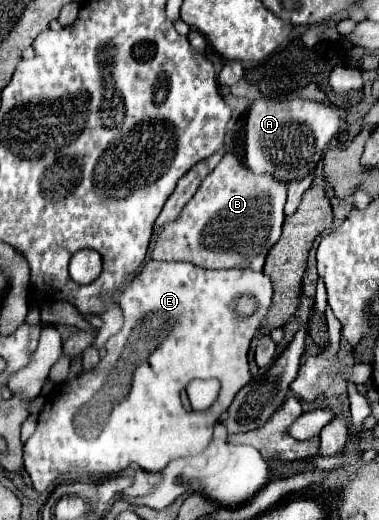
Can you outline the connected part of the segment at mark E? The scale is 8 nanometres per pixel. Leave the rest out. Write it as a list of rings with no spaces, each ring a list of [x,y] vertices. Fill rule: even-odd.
[[[149,261],[135,277],[131,277],[121,293],[119,293],[119,307],[123,311],[123,327],[117,335],[109,337],[109,341],[105,343],[105,357],[99,361],[99,365],[91,371],[83,371],[77,379],[73,381],[67,381],[65,387],[57,387],[49,397],[47,397],[47,403],[41,411],[41,417],[39,417],[39,423],[37,423],[37,429],[35,433],[27,439],[25,447],[23,447],[23,461],[25,461],[25,471],[29,473],[31,481],[33,481],[33,487],[43,493],[57,477],[61,475],[83,475],[83,473],[89,473],[89,475],[113,475],[113,473],[121,473],[123,469],[127,469],[131,463],[137,463],[143,471],[149,471],[149,473],[159,473],[171,459],[175,457],[187,457],[187,455],[195,455],[195,453],[201,453],[207,443],[211,441],[211,435],[213,435],[213,425],[221,419],[221,415],[229,409],[233,397],[237,395],[237,391],[247,385],[247,381],[251,379],[249,375],[249,363],[247,363],[247,349],[251,345],[251,339],[257,331],[257,327],[261,325],[269,305],[271,305],[271,297],[273,297],[273,289],[271,289],[271,281],[265,273],[255,273],[255,271],[249,271],[249,269],[219,269],[219,271],[209,271],[209,269],[201,269],[201,267],[195,267],[191,263],[161,263],[161,261]],[[243,295],[249,295],[255,299],[257,303],[257,309],[253,315],[249,317],[241,317],[237,311],[235,311],[235,303],[239,297]],[[195,377],[215,377],[221,381],[221,395],[219,399],[207,409],[207,411],[185,411],[183,409],[183,403],[181,403],[181,391],[187,387],[187,383]]]

